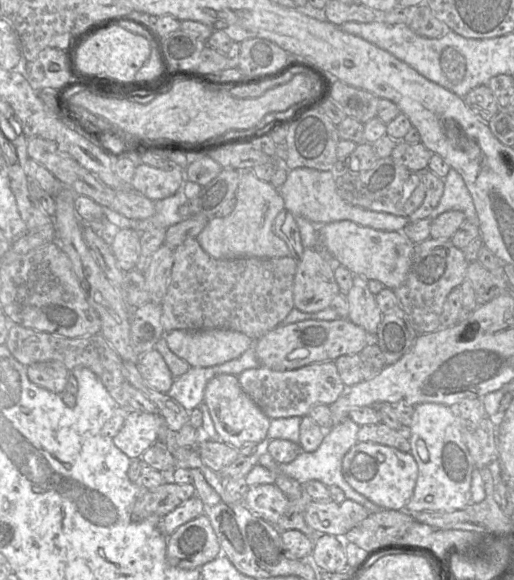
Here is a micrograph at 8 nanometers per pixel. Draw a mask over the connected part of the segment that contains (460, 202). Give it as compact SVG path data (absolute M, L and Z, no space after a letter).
M450 169L444 178L444 192L437 207L427 217L435 219L447 211L459 210L465 214L468 222L478 222L477 213L468 188L461 175Z

